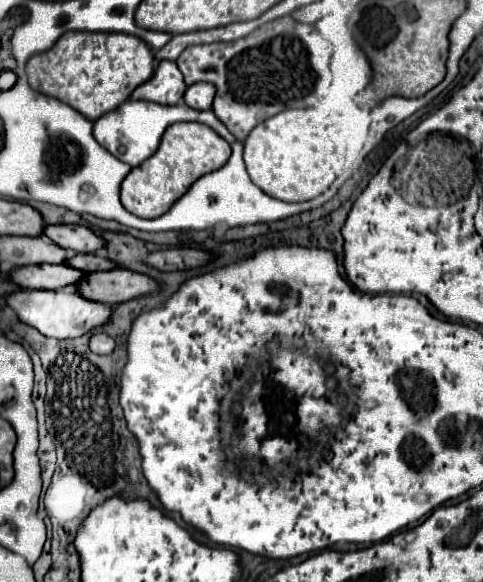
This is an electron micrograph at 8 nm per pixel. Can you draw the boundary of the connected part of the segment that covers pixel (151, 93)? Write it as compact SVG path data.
M161 62L157 66L157 70L153 72L153 76L137 86L131 94L133 100L151 100L155 104L163 104L163 106L171 106L177 104L183 98L185 92L185 82L183 82L183 74L179 72L175 62Z

